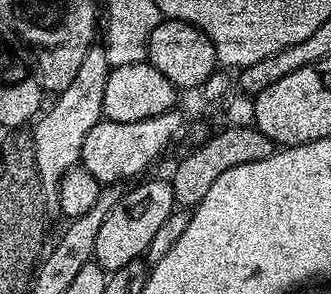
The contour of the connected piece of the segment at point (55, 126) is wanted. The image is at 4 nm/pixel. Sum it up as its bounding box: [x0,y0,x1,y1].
[29,44,112,195]

